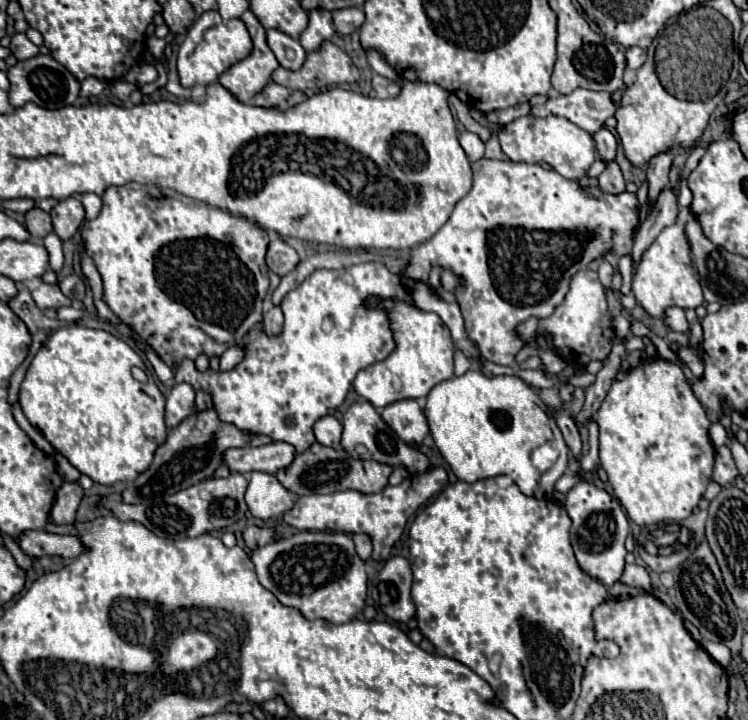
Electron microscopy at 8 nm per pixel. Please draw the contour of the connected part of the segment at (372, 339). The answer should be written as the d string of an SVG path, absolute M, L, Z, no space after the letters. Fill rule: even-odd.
M361 263L337 271L317 269L301 285L291 289L281 301L285 315L283 331L271 337L261 323L255 323L241 343L245 351L243 361L231 371L197 371L195 361L183 359L173 365L175 381L189 383L195 391L201 389L209 393L221 421L253 435L267 435L273 441L291 443L295 455L301 455L315 443L315 421L329 415L345 401L355 375L387 359L395 349L387 309L369 303L369 299L401 301L421 311L437 313L449 327L455 347L477 367L483 367L479 349L465 331L457 303L443 301L423 281L389 273L381 263ZM287 417L291 417L291 425L285 423Z

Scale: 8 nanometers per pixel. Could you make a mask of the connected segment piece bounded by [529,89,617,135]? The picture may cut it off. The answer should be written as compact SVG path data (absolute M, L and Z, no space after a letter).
M575 89L573 93L567 95L551 95L543 105L531 107L529 115L539 119L549 115L559 115L593 135L603 127L605 119L611 117L615 111L617 107L611 103L609 93Z

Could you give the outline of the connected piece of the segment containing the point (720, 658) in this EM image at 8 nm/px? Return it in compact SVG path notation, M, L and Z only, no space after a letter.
M703 641L703 649L721 665L721 667L727 667L729 661L731 661L731 653L725 645L721 643L713 643L713 641Z

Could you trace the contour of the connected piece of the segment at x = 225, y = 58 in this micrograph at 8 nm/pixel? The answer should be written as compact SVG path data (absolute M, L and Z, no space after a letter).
M217 11L203 13L187 31L185 41L179 45L179 57L177 57L177 71L179 81L183 87L193 87L197 83L211 85L217 81L217 77L229 69L231 65L239 63L251 53L251 37L245 29L245 23L241 19L231 19L227 25L223 25L223 19Z

